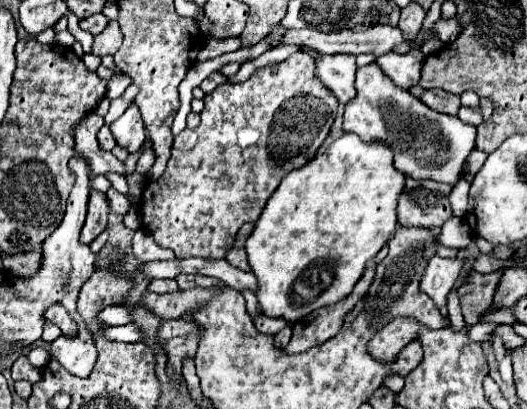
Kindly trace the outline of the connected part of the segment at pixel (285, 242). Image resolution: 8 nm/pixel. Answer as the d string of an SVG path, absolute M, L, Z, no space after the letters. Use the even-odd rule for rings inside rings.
M345 133L325 153L317 155L301 169L295 169L287 177L283 177L281 185L269 197L265 209L255 221L251 235L245 241L247 261L251 265L253 275L257 277L255 295L259 313L267 317L283 317L287 323L297 323L315 309L345 299L353 291L355 283L361 279L367 261L379 253L379 249L387 243L389 233L393 233L397 227L395 205L399 193L403 191L403 181L405 175L393 167L391 149L387 149L387 145L367 145L353 133ZM309 267L323 267L331 273L333 279L331 285L321 295L317 295L315 301L299 305L293 295L293 283Z

